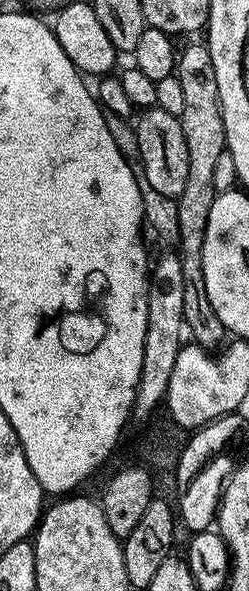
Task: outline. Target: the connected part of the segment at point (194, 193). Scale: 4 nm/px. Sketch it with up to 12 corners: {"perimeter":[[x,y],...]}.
{"perimeter":[[205,42],[176,74],[188,141],[177,197],[184,327],[214,349],[228,332],[204,286],[214,166],[226,150],[216,65]]}

